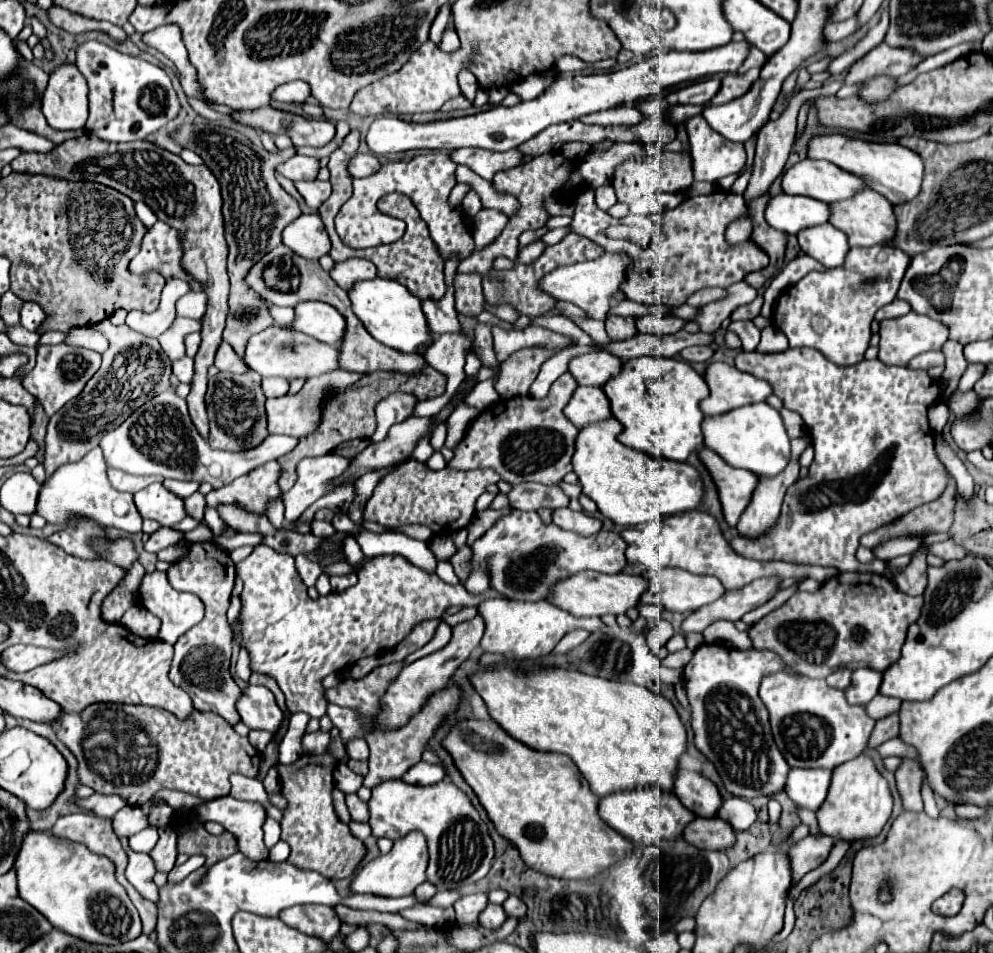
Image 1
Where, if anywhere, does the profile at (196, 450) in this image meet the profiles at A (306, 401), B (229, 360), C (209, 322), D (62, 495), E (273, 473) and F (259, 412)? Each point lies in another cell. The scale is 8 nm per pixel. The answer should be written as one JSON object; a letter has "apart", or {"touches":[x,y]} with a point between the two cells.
{"A":{"touches":[284,434]},"B":"apart","C":{"touches":[192,423]},"D":{"touches":[103,456]},"E":{"touches":[245,473]},"F":{"touches":[235,451]}}

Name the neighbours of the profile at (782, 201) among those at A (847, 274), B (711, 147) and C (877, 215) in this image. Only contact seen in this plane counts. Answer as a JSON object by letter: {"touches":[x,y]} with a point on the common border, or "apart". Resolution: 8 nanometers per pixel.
{"A":"apart","B":"apart","C":{"touches":[829,212]}}

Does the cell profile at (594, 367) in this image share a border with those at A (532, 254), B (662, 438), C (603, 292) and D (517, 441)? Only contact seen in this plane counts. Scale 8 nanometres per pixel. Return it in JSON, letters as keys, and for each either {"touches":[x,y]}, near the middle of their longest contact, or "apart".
{"A":"apart","B":{"touches":[613,375]},"C":"apart","D":{"touches":[573,377]}}

